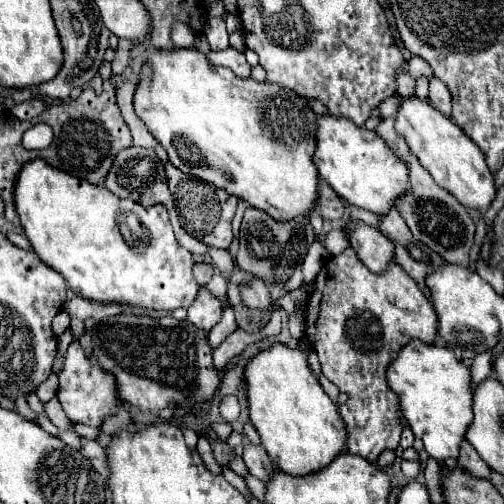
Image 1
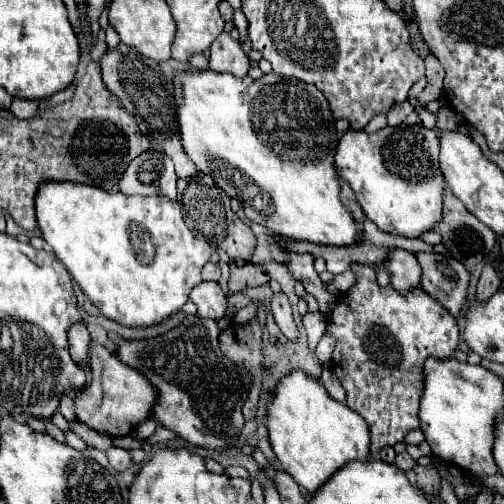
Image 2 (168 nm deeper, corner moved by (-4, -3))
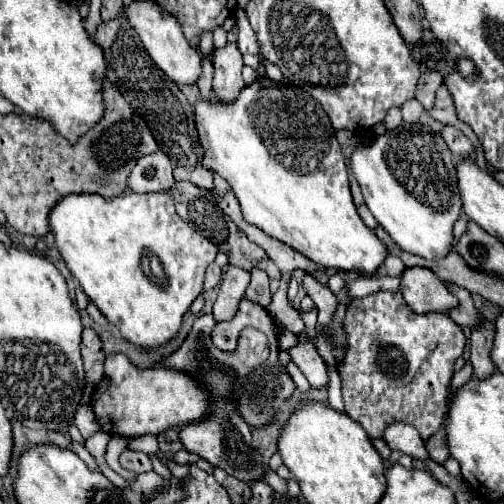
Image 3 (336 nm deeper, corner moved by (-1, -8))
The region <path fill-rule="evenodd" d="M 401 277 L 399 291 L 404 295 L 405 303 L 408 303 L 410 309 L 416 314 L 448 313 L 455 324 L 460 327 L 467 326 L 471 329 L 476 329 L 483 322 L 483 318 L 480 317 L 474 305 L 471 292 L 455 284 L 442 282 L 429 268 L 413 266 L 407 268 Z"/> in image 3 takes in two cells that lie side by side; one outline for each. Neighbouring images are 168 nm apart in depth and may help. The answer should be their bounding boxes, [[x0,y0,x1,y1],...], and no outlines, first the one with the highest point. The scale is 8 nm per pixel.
[[399,266,459,314],[446,283,483,329]]

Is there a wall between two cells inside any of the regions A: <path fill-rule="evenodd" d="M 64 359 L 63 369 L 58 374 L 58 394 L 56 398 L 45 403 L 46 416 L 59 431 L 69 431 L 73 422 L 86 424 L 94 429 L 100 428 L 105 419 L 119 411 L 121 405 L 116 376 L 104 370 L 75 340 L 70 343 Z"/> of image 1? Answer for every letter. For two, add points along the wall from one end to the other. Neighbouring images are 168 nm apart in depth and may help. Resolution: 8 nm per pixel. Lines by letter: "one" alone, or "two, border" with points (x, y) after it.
A: two, border (56, 396), (62, 410), (72, 422)

